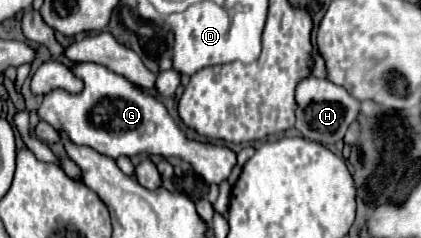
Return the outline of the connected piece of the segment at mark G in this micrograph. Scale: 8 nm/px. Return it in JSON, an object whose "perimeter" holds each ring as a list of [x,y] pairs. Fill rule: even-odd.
{"perimeter":[[[78,63],[74,67],[74,73],[84,81],[84,91],[78,95],[70,95],[62,89],[56,89],[44,95],[44,101],[36,111],[38,117],[58,129],[62,137],[70,139],[76,145],[92,147],[112,159],[120,155],[132,157],[140,153],[180,157],[188,161],[194,171],[208,183],[222,183],[232,173],[236,165],[236,153],[232,149],[224,145],[204,145],[186,139],[166,107],[158,99],[138,91],[126,77],[112,73],[98,63]]]}

